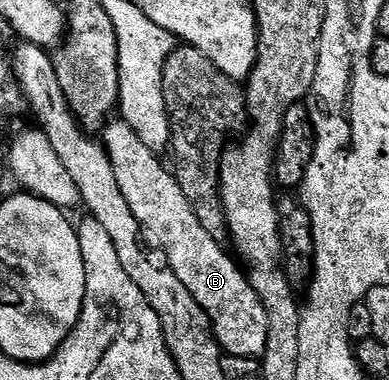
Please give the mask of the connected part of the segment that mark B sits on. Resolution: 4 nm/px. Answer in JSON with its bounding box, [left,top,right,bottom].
[103,119,268,358]

